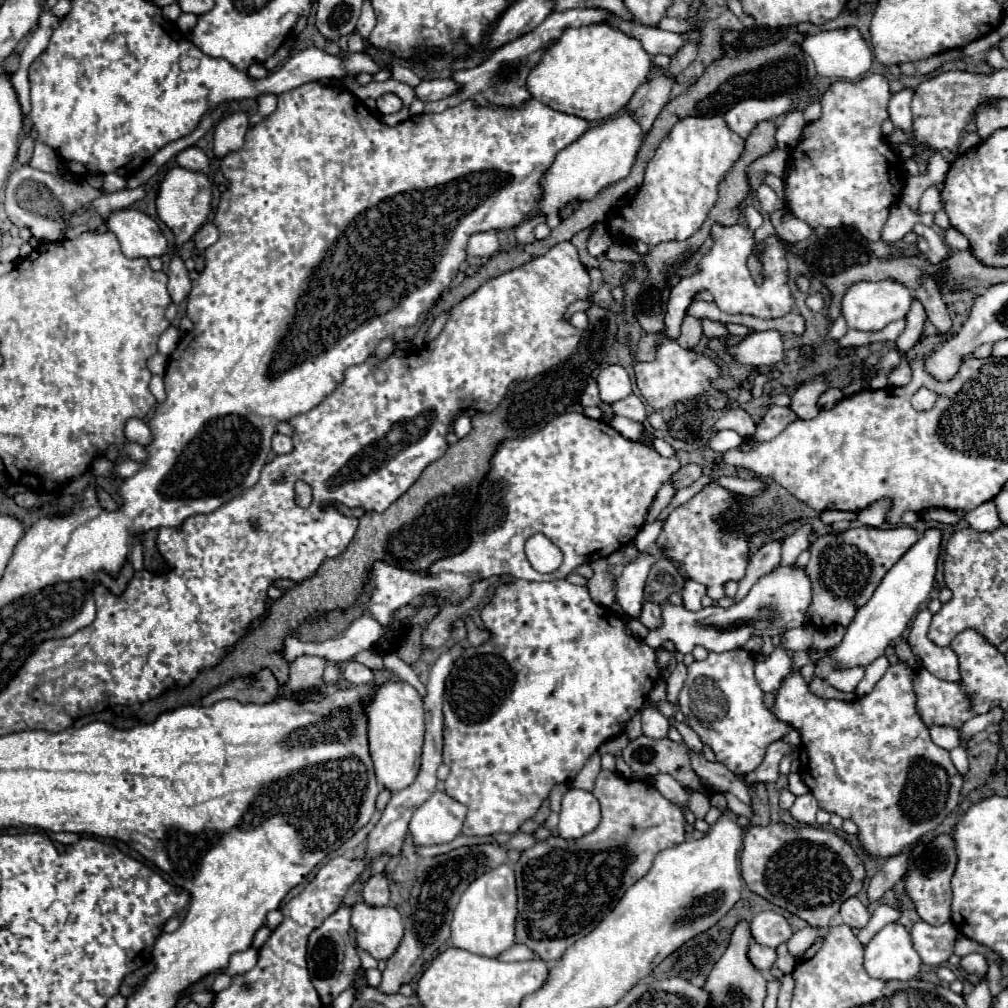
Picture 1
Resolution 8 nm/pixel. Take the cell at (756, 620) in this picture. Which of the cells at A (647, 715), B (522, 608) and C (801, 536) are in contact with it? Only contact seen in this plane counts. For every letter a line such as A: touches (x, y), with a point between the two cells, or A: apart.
A: apart
B: touches (648, 645)
C: touches (786, 565)

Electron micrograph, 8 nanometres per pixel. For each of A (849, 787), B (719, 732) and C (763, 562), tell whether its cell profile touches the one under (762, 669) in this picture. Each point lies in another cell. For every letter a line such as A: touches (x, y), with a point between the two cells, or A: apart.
A: touches (784, 678)
B: touches (755, 678)
C: apart

